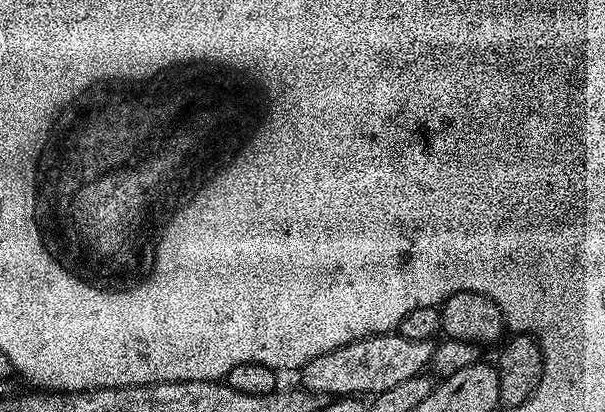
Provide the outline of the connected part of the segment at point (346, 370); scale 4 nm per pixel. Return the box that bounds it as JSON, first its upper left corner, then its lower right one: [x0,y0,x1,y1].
[299,332,433,396]

